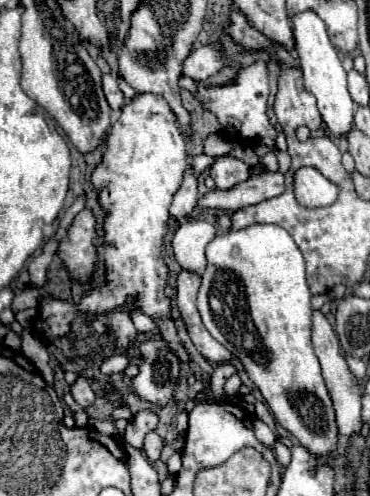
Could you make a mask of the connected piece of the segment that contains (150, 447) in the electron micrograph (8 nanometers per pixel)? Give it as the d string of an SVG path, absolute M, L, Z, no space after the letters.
M149 431L145 435L145 445L143 445L143 451L147 455L149 461L157 461L159 455L161 455L161 449L163 449L163 441L161 437L155 433L155 431Z

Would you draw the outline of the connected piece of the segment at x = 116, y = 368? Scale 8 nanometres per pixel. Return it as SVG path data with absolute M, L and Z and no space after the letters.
M115 354L109 359L105 360L100 366L102 372L108 372L108 374L119 374L124 371L128 365L128 357L125 355Z

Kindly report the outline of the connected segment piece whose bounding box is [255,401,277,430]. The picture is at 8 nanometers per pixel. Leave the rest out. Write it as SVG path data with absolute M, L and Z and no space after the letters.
M261 401L255 403L255 415L258 419L261 419L265 422L272 430L276 430L277 423L274 419L273 414L269 411L267 405Z

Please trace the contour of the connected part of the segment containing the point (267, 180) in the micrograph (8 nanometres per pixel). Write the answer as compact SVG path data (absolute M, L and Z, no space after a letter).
M261 173L255 177L249 177L247 181L235 185L235 189L229 191L211 191L205 197L199 199L199 207L209 209L223 209L223 211L237 211L247 205L257 205L261 201L273 199L285 191L285 177L283 173Z

